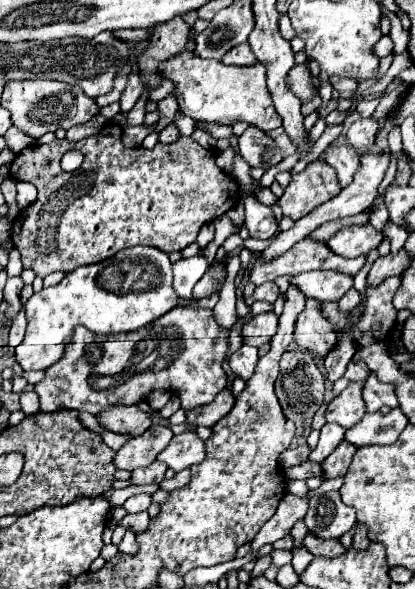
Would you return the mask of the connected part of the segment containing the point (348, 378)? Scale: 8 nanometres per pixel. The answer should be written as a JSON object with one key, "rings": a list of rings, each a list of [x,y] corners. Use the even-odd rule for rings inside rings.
{"rings":[[[350,362],[346,372],[344,372],[344,376],[334,382],[334,394],[338,396],[344,388],[348,388],[350,382],[364,384],[368,380],[368,376],[370,376],[370,370],[368,370],[368,366],[364,362]]]}

